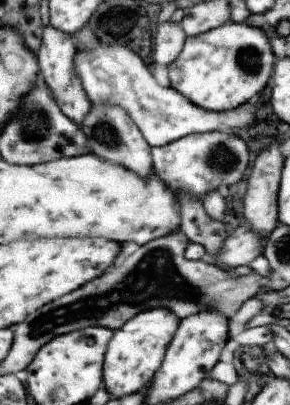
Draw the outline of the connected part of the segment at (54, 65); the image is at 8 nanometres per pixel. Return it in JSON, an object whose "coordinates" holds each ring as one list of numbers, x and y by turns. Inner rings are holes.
{"coordinates":[[46,25,42,27,43,35,41,37,41,47,38,51,38,65,40,69,40,80,47,84,49,91,52,92,53,99,57,101,59,109,77,124,85,119,85,115,91,111,91,102,79,75,75,73,75,54,76,47,74,46,73,37,63,33,53,27,53,25]]}

